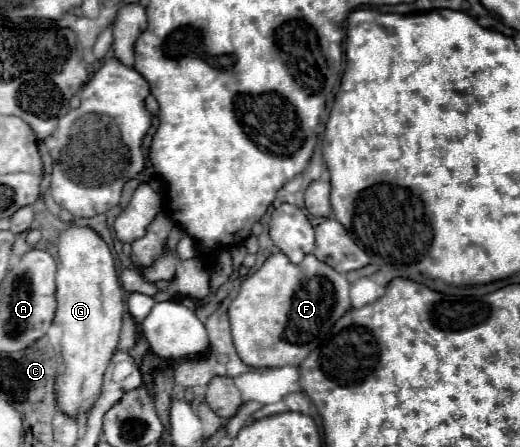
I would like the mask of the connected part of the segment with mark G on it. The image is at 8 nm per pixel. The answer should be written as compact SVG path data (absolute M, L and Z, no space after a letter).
M74 225L64 229L58 237L58 257L58 309L54 323L62 329L60 345L66 369L56 379L56 401L64 413L78 415L82 409L92 407L100 395L102 375L116 351L126 307L112 251L92 227Z

